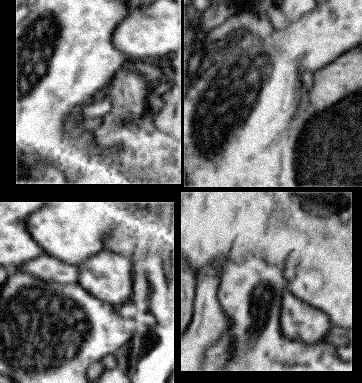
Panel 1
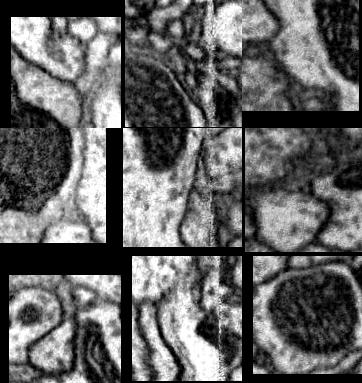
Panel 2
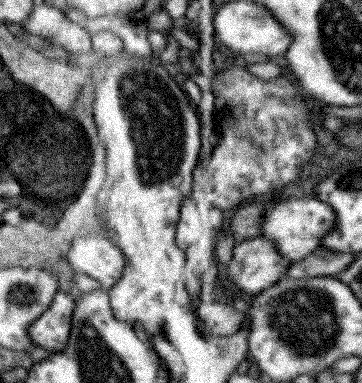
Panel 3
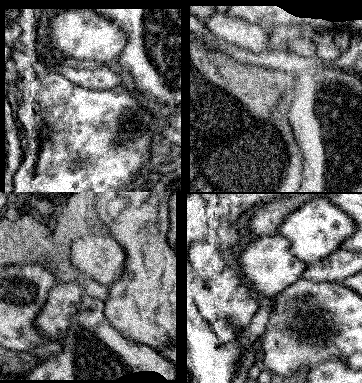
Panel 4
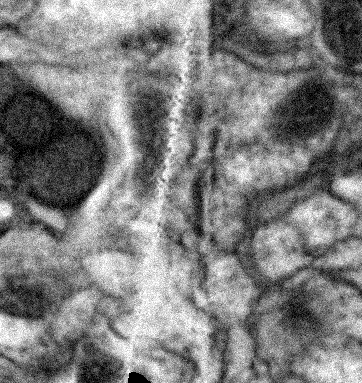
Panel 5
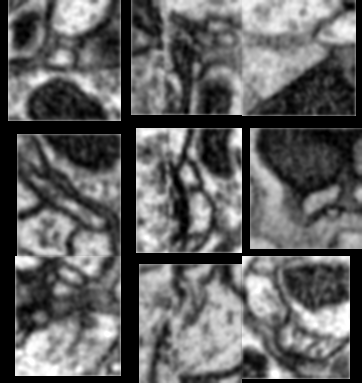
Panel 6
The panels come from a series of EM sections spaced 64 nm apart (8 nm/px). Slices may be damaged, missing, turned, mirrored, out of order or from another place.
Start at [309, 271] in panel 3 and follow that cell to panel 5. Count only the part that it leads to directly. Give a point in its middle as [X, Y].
[352, 253]

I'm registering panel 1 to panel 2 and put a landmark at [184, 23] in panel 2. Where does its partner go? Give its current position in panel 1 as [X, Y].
[192, 22]

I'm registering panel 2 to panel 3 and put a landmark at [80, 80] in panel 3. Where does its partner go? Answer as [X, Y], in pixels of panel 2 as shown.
[91, 97]

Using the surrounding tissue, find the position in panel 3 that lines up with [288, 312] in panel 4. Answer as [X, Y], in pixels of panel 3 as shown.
[282, 310]

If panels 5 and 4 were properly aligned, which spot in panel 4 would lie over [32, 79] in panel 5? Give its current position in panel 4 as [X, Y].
[222, 76]

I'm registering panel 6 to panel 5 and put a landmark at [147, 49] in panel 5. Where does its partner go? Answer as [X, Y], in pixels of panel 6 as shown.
[223, 28]

